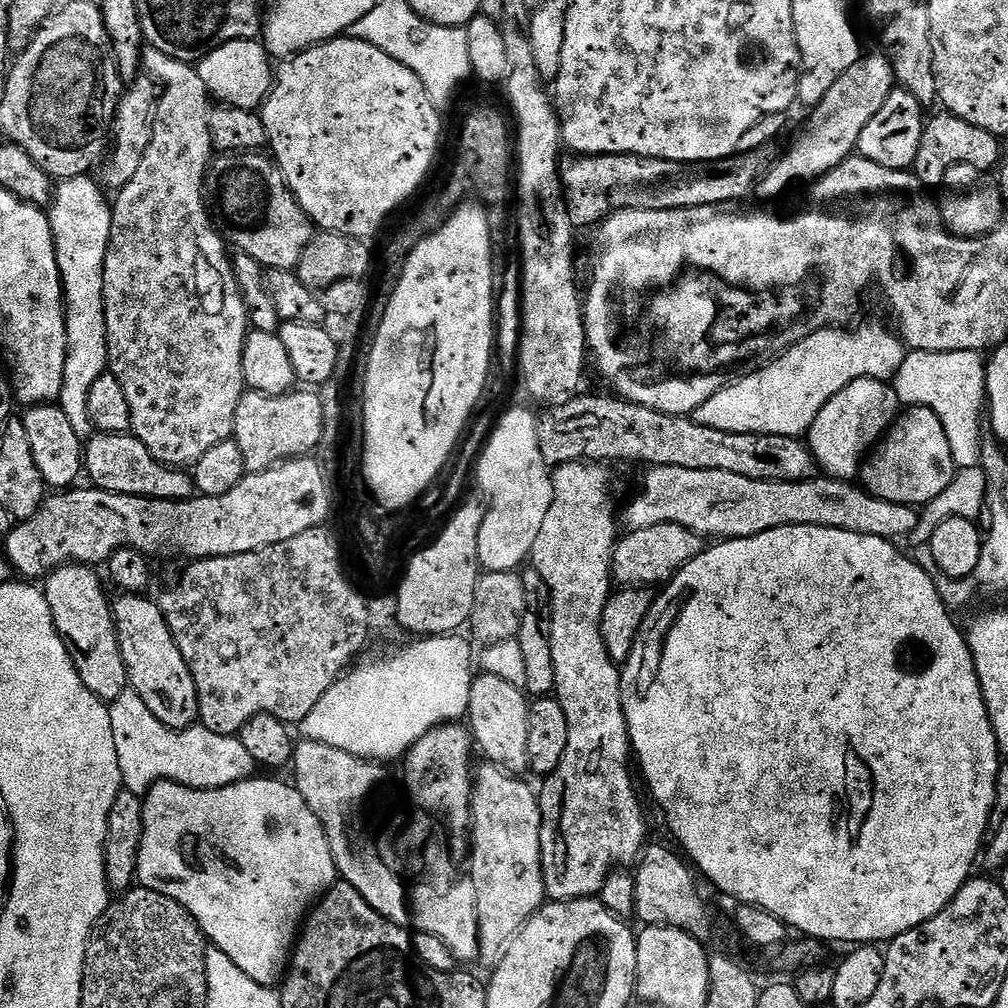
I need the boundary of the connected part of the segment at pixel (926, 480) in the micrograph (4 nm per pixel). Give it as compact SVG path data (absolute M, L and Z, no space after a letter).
M909 407L901 411L895 424L865 459L858 480L864 491L886 502L923 506L949 486L956 472L950 441L946 439L946 430L942 430L942 422L938 422L938 414L929 408Z

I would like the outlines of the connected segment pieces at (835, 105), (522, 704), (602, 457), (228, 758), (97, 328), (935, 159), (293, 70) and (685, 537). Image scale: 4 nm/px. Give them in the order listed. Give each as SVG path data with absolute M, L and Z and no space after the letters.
M861 55L860 60L854 62L854 66L850 66L850 70L846 70L846 74L842 74L842 78L838 78L838 82L834 82L834 86L830 86L826 98L822 98L822 102L818 102L816 107L811 109L809 116L812 117L809 118L808 125L801 130L800 137L785 152L783 149L782 155L773 164L770 171L760 179L760 183L757 184L754 191L756 196L760 195L764 200L772 200L775 196L782 195L787 190L788 184L794 183L795 180L815 182L856 152L856 143L858 138L862 138L862 130L865 128L866 122L870 122L870 118L874 118L874 114L878 114L878 110L882 110L886 98L890 98L893 88L897 87L892 64L889 63L886 56L875 55Z
M490 673L477 675L470 686L470 706L466 717L467 727L472 733L475 747L484 751L483 759L489 764L496 764L504 772L524 774L529 771L526 754L526 730L528 729L529 697L518 686L512 686L503 678L496 678Z
M577 394L570 400L563 401L558 404L551 405L544 413L539 413L537 426L538 446L542 450L542 458L549 464L555 466L557 464L578 464L584 461L588 462L609 462L608 460L625 460L628 464L644 464L643 466L662 467L678 466L679 469L688 470L723 470L727 473L739 474L744 478L753 478L754 481L804 481L811 479L817 471L818 465L809 451L808 445L799 437L786 435L758 435L758 434L734 434L733 432L714 430L713 427L702 426L688 416L677 413L664 414L660 411L648 409L644 405L633 404L631 401L623 398L615 398L611 400L608 396L584 396L585 394Z
M131 688L109 703L114 746L118 752L121 785L141 796L158 781L174 781L192 789L218 789L251 779L258 770L239 737L216 734L201 724L188 729L168 728L154 717L146 702Z
M91 175L79 176L78 178L70 178L69 180L59 181L55 185L52 202L47 209L46 215L50 226L52 227L52 241L54 242L54 250L56 251L56 261L58 262L58 270L60 271L60 284L64 287L64 321L66 322L66 374L62 374L62 390L60 391L59 406L62 410L66 410L66 419L70 422L70 426L74 426L74 434L78 434L82 438L88 438L93 435L94 429L90 422L90 413L86 410L88 396L90 390L94 386L94 382L98 382L98 378L102 378L102 374L108 371L108 335L106 334L106 310L104 309L104 263L106 262L106 250L110 246L110 230L112 229L112 204L107 200L105 189L99 183L92 181Z
M941 111L941 116L936 116L924 125L922 142L918 142L918 158L914 165L914 175L925 189L940 188L946 174L954 166L974 166L982 174L995 169L1002 159L1000 153L1001 141L994 134L966 122L962 118L953 116L951 112Z
M345 34L334 40L325 40L322 44L313 44L312 47L297 52L295 56L285 59L284 64L275 69L272 89L268 97L260 105L258 111L262 118L262 126L266 126L268 135L267 147L272 148L271 155L274 163L284 175L284 183L294 194L296 201L302 206L302 210L312 219L317 229L326 232L337 232L343 236L357 238L369 238L384 224L384 219L395 210L399 204L404 204L420 188L420 183L428 176L432 163L436 160L436 151L440 148L440 116L441 109L430 102L430 94L426 94L426 86L422 86L422 78L414 74L402 62L394 62L390 54L378 50L370 42L353 40L351 35Z
M662 522L658 526L642 526L642 530L631 530L624 535L617 539L616 548L612 552L612 574L617 585L630 588L648 588L655 586L654 584L663 585L676 573L682 571L691 560L701 556L706 547L705 537L686 530L686 526L678 526L670 522Z

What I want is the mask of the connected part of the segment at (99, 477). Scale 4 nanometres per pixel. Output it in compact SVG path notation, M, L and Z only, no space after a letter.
M123 432L93 435L84 449L84 466L86 476L92 479L89 481L107 492L152 496L156 500L186 500L194 492L194 480L187 471L160 464L137 436Z

